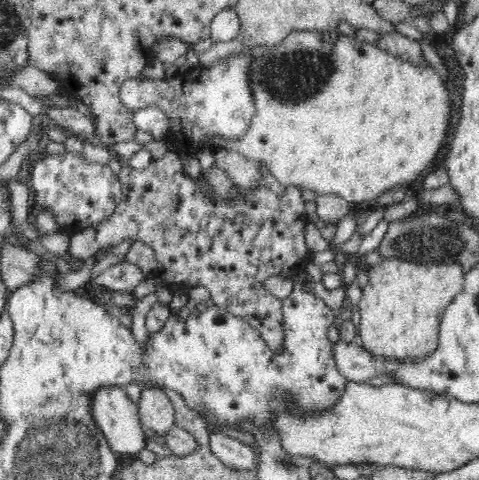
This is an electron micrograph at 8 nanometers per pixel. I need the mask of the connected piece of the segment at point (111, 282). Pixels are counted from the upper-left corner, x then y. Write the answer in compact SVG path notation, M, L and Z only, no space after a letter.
M127 261L108 267L91 282L98 288L115 290L116 292L130 292L139 290L143 282L143 272L135 264Z

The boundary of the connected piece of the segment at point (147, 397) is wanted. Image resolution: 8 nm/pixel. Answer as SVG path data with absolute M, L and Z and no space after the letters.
M142 389L142 396L137 404L141 424L155 434L168 434L174 426L174 408L170 399L158 389Z

